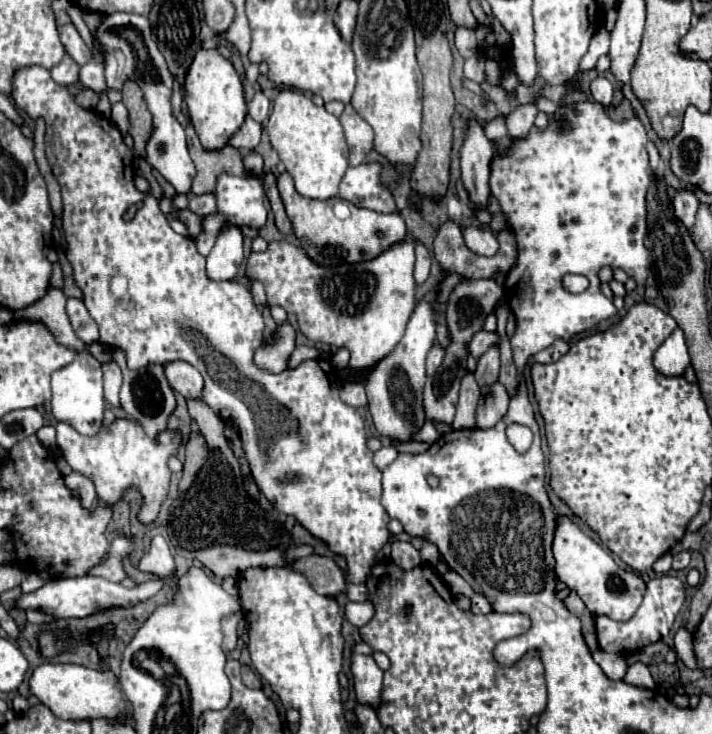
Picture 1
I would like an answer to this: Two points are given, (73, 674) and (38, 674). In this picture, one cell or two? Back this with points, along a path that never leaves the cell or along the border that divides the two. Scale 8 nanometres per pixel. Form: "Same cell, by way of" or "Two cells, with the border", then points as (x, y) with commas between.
Same cell, by way of (56, 676)

